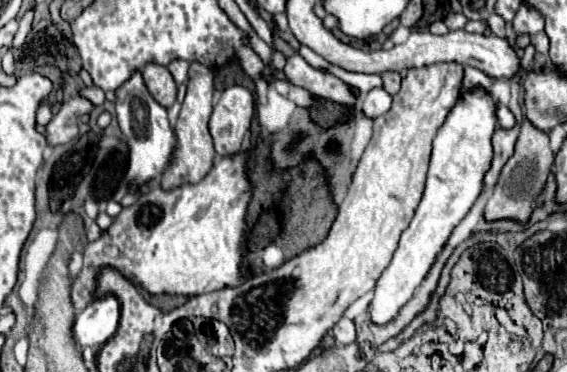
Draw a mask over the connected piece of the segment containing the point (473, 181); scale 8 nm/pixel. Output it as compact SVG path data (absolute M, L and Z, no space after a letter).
M473 86L471 90L463 88L459 100L449 110L445 122L441 124L433 140L425 192L415 210L415 216L409 228L401 234L399 248L395 250L391 264L377 280L375 296L369 304L369 314L375 324L385 324L397 316L401 306L413 296L415 288L427 276L429 266L435 262L453 228L467 216L473 202L481 194L483 178L491 168L493 160L491 136L495 128L497 100L481 86Z

